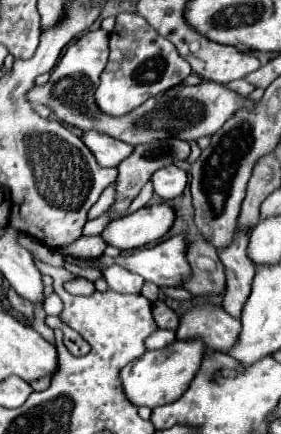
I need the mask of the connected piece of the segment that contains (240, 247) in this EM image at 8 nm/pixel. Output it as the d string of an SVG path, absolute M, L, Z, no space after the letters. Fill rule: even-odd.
M236 229L232 243L228 247L218 249L218 257L226 271L226 295L222 307L232 315L240 317L240 309L244 307L244 301L248 299L248 293L252 289L252 279L256 273L256 265L248 261L246 245L252 229Z

